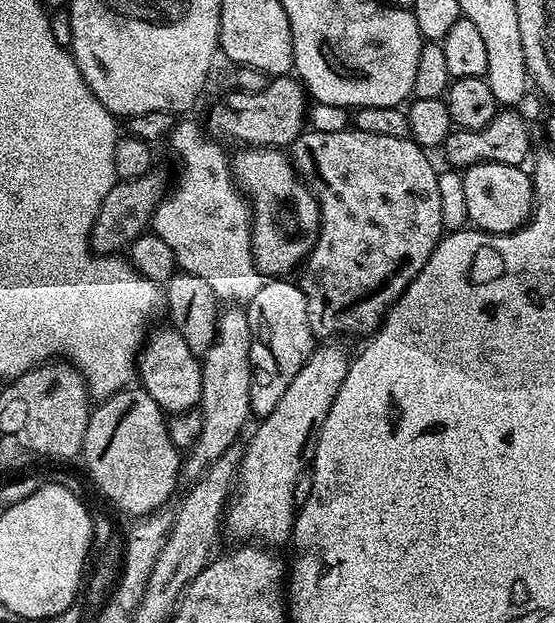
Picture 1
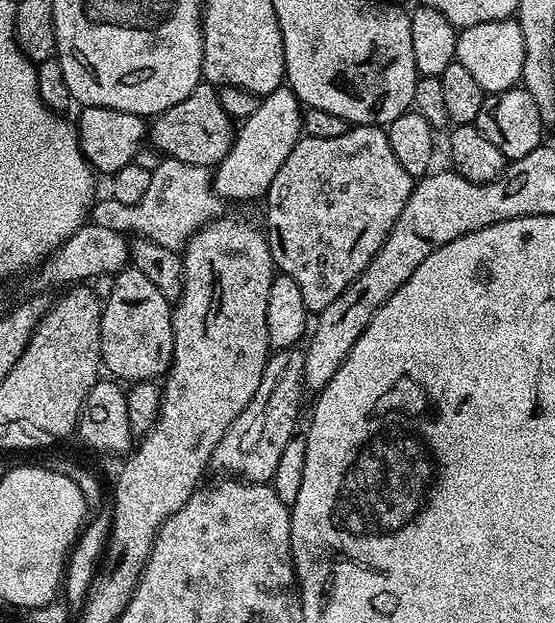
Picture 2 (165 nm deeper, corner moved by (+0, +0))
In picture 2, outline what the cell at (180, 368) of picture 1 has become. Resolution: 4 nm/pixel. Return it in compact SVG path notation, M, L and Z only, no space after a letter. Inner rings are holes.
M138 267L123 268L116 273L111 284L108 300L106 296L100 314L100 362L103 371L120 382L159 381L168 375L168 368L172 365L173 305Z

